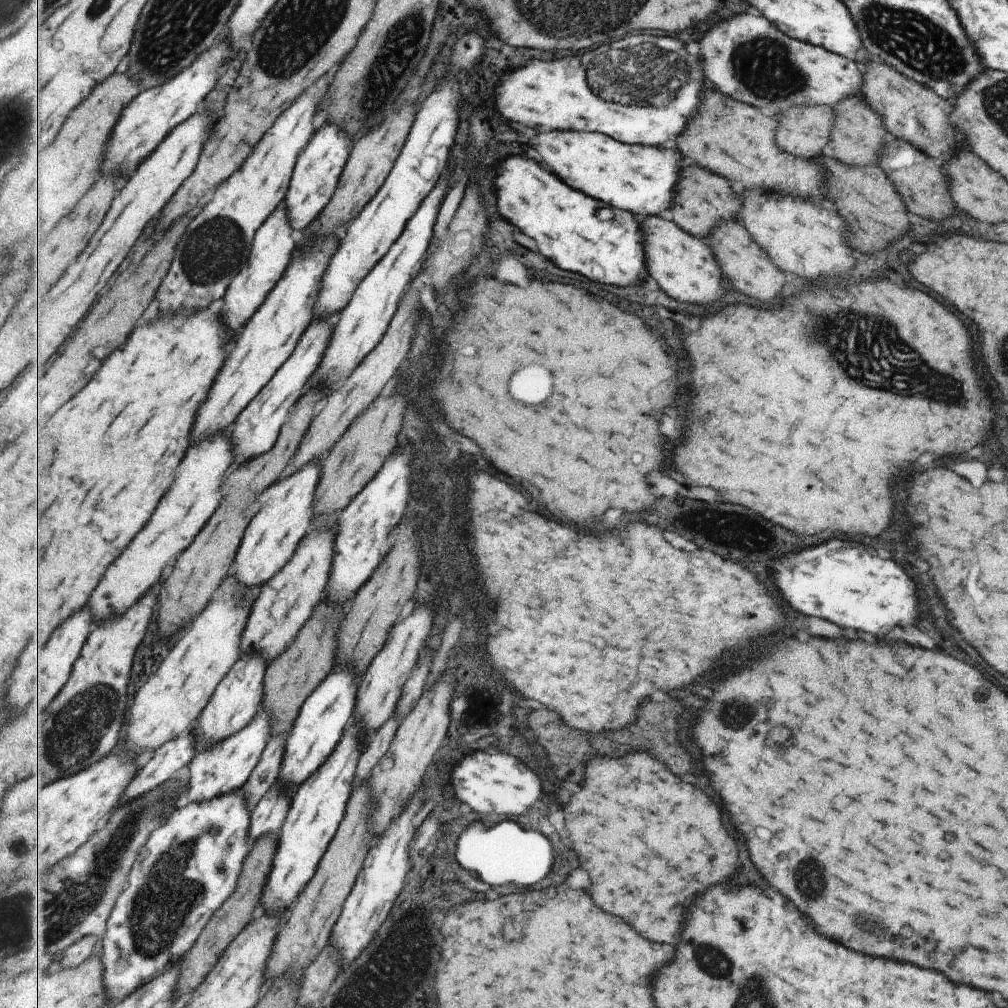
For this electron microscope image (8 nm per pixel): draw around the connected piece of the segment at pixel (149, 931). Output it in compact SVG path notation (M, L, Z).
M243 786L235 793L215 797L212 801L180 806L165 824L154 830L142 848L137 864L131 869L128 886L117 899L102 938L106 996L112 1005L125 1001L139 987L173 969L202 936L222 904L234 894L246 858L252 853L249 846L251 821L253 811L250 810L250 798L244 794Z

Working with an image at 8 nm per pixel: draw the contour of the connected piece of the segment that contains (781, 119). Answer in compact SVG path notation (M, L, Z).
M793 105L779 114L773 114L778 119L777 144L779 148L786 150L789 154L803 159L811 159L821 154L821 148L829 142L831 126L835 120L833 108L829 105Z

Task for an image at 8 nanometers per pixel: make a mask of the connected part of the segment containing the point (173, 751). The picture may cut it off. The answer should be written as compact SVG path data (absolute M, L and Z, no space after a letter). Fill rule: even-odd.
M180 736L163 745L153 757L147 759L137 777L130 782L129 788L122 794L119 805L123 807L133 799L158 789L174 774L187 766L197 756L196 737Z

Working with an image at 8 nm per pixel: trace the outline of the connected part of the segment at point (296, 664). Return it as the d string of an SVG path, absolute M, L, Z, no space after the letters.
M321 602L290 647L277 659L269 662L262 708L270 711L270 714L274 716L276 726L273 728L273 736L283 735L292 730L310 694L314 693L314 690L337 666L338 634L342 629L342 622L346 620L347 611L343 607L343 609L337 610L337 616L335 616L335 608L331 607L329 610L329 604Z

